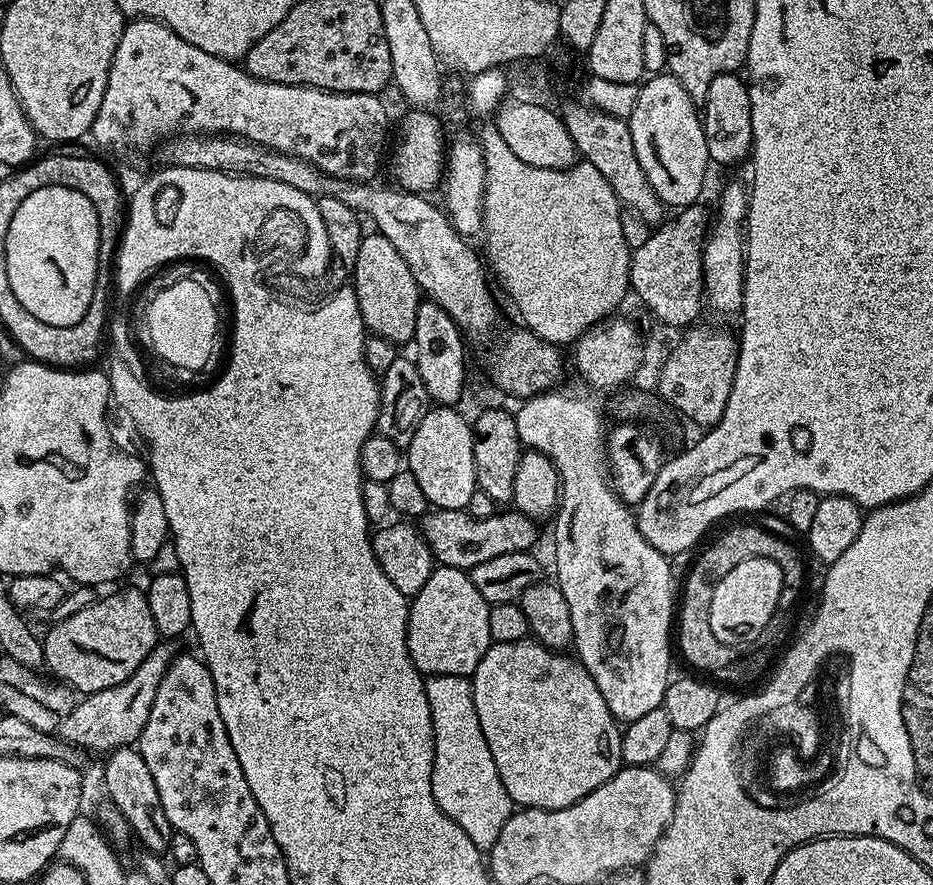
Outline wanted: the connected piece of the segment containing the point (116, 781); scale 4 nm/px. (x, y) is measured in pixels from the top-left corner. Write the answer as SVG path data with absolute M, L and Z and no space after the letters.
M135 747L116 748L107 753L104 764L104 788L108 791L107 799L124 815L132 828L133 835L145 844L149 853L167 853L172 841L170 818L162 810L162 798L158 798L158 786L154 786L154 774L146 766L146 758Z

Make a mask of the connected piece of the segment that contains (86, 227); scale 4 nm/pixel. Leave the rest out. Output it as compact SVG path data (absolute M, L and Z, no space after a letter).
M42 186L22 198L22 206L14 213L2 266L10 278L14 298L34 318L50 326L74 326L82 322L94 298L99 249L98 214L90 198L66 186Z

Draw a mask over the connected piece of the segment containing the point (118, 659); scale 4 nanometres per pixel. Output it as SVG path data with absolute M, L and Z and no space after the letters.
M136 588L101 595L86 610L78 610L78 614L70 614L70 618L55 621L51 626L42 636L46 668L57 681L80 694L110 690L110 686L126 682L158 643L150 602Z

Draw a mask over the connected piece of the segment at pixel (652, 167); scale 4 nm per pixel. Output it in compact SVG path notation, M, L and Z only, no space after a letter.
M652 74L640 84L638 102L634 102L634 110L626 119L630 126L630 138L634 138L634 154L638 154L642 174L646 174L646 182L654 186L654 194L658 194L658 198L669 209L693 207L704 192L704 179L710 169L704 122L697 101L692 100L686 90L682 90L682 82L675 80L671 74Z

